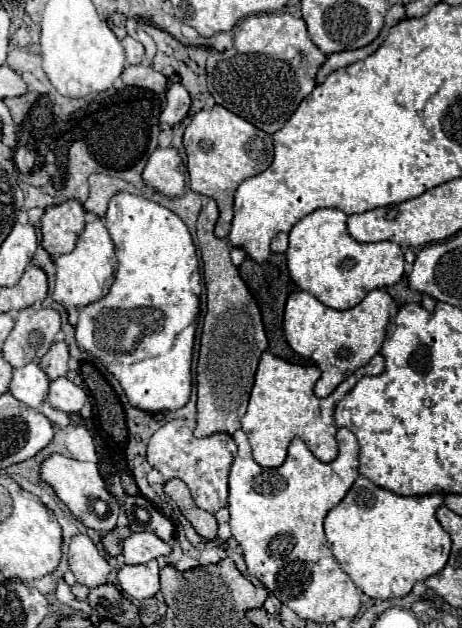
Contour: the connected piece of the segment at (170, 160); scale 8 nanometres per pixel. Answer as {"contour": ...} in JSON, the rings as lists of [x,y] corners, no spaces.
{"contour":[[[158,147],[144,169],[144,181],[166,197],[180,197],[186,189],[182,157],[174,147]]]}

